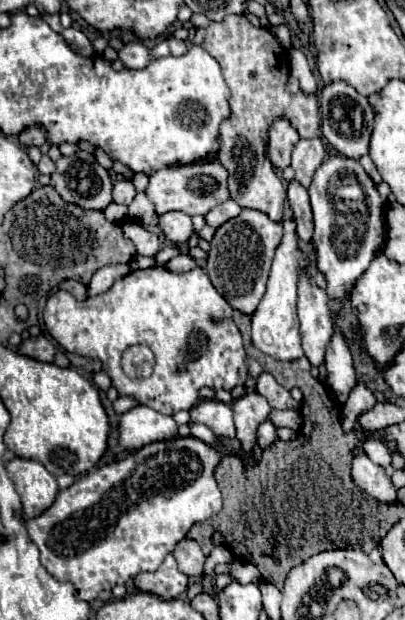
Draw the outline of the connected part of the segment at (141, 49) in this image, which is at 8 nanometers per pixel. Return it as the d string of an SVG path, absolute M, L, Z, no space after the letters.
M141 40L129 42L129 44L125 44L125 46L119 50L119 60L121 60L123 66L129 68L129 70L145 68L145 66L149 64L149 48L147 48L147 44L141 42Z

